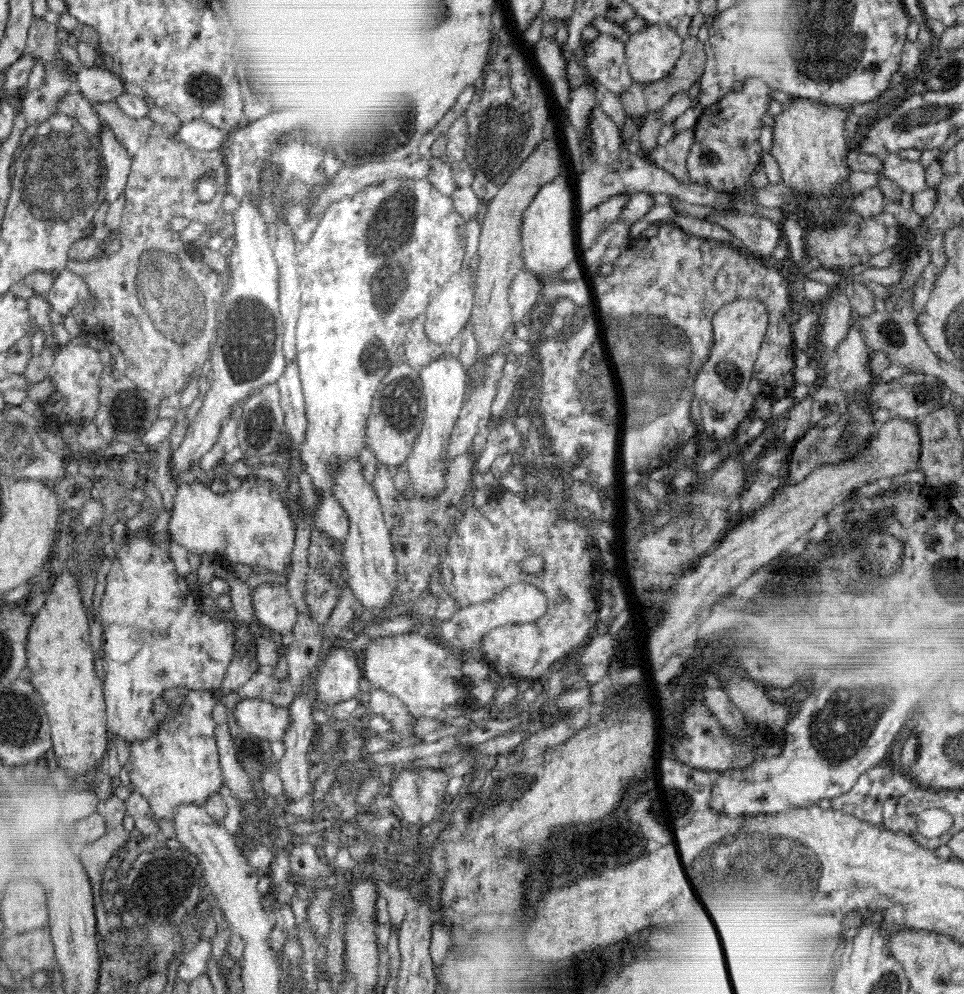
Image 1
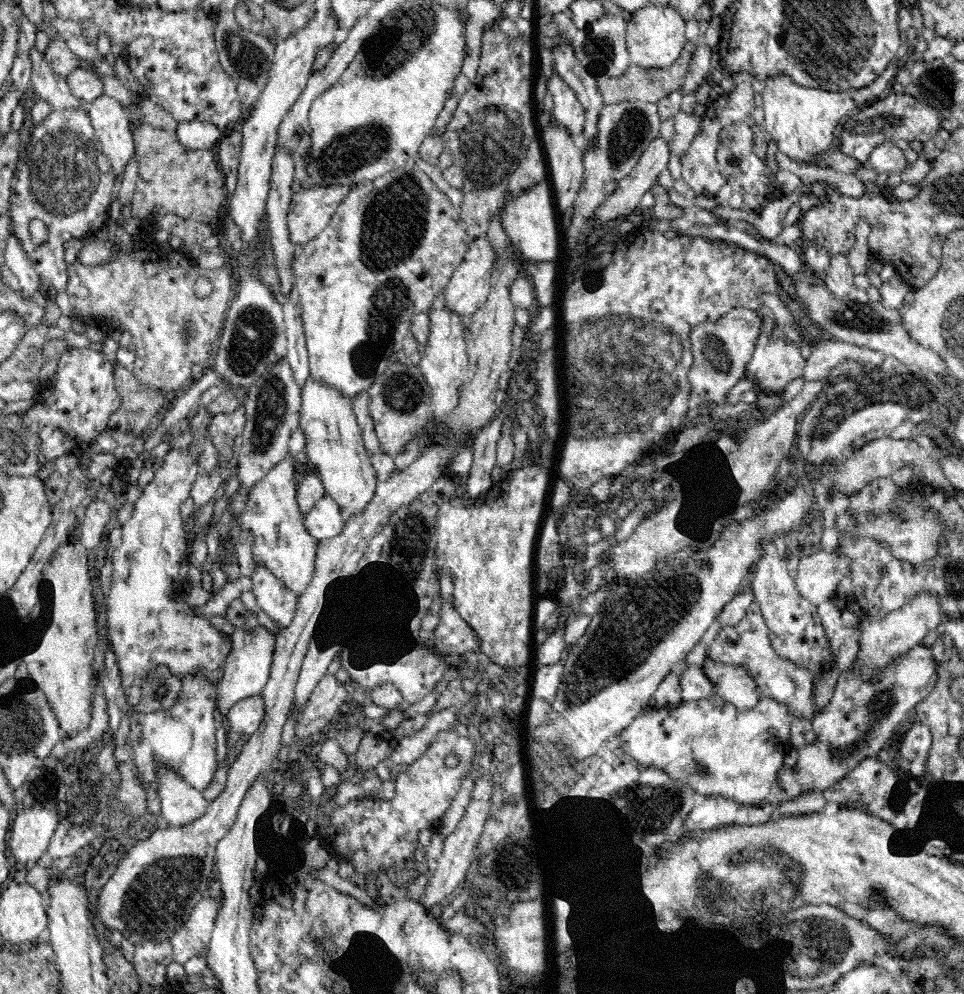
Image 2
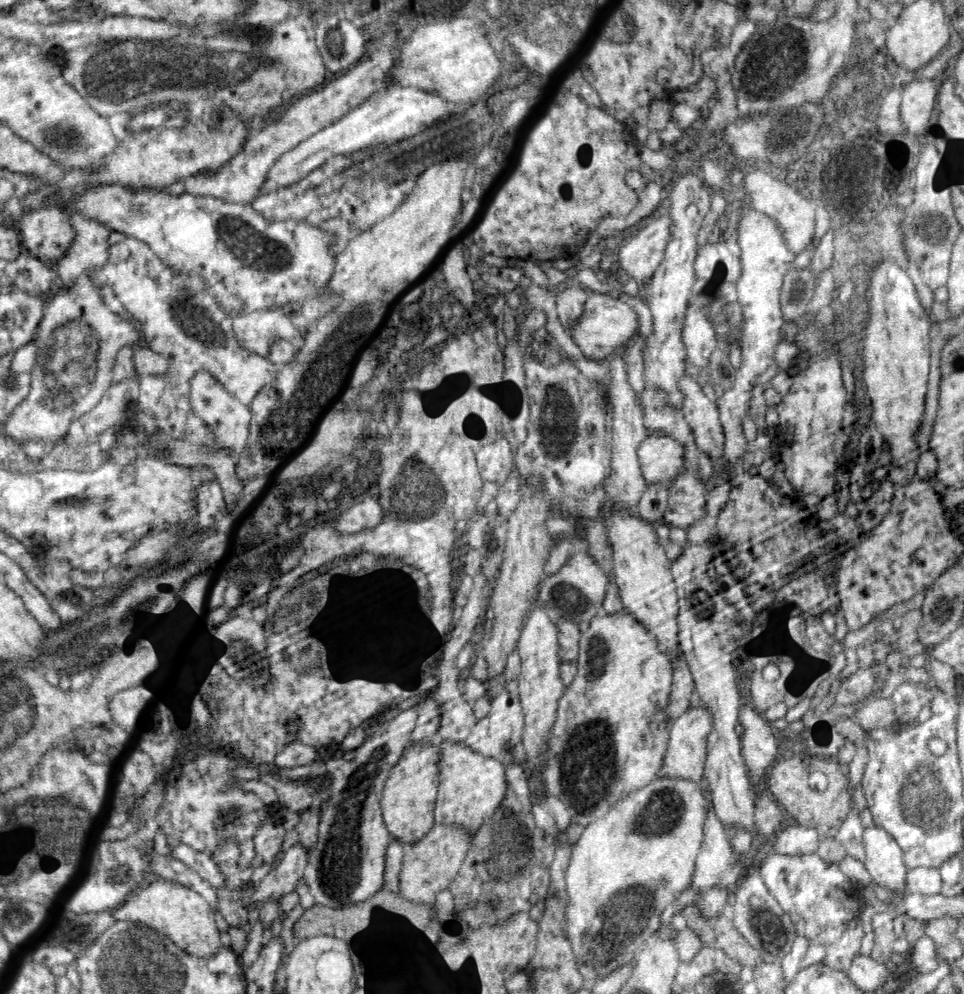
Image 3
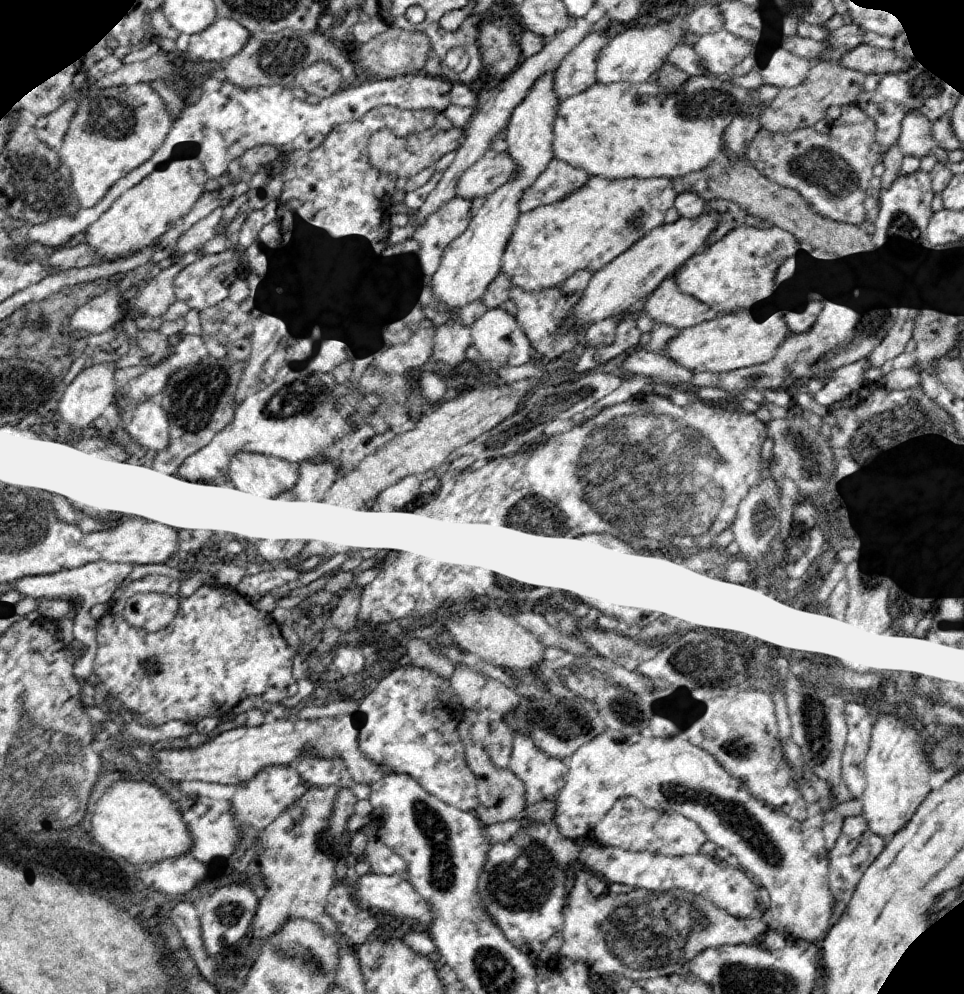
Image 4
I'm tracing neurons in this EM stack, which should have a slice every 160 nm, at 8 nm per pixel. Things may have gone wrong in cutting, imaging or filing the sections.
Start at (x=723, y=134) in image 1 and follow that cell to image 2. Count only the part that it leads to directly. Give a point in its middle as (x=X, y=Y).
(x=699, y=167)

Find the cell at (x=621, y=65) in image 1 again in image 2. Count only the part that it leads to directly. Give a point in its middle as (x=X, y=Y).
(x=601, y=48)

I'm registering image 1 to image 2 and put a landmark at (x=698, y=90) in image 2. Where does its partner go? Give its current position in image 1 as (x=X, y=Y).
(x=697, y=93)

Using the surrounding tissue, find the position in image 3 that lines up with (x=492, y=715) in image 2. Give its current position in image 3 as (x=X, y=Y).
(x=459, y=271)

